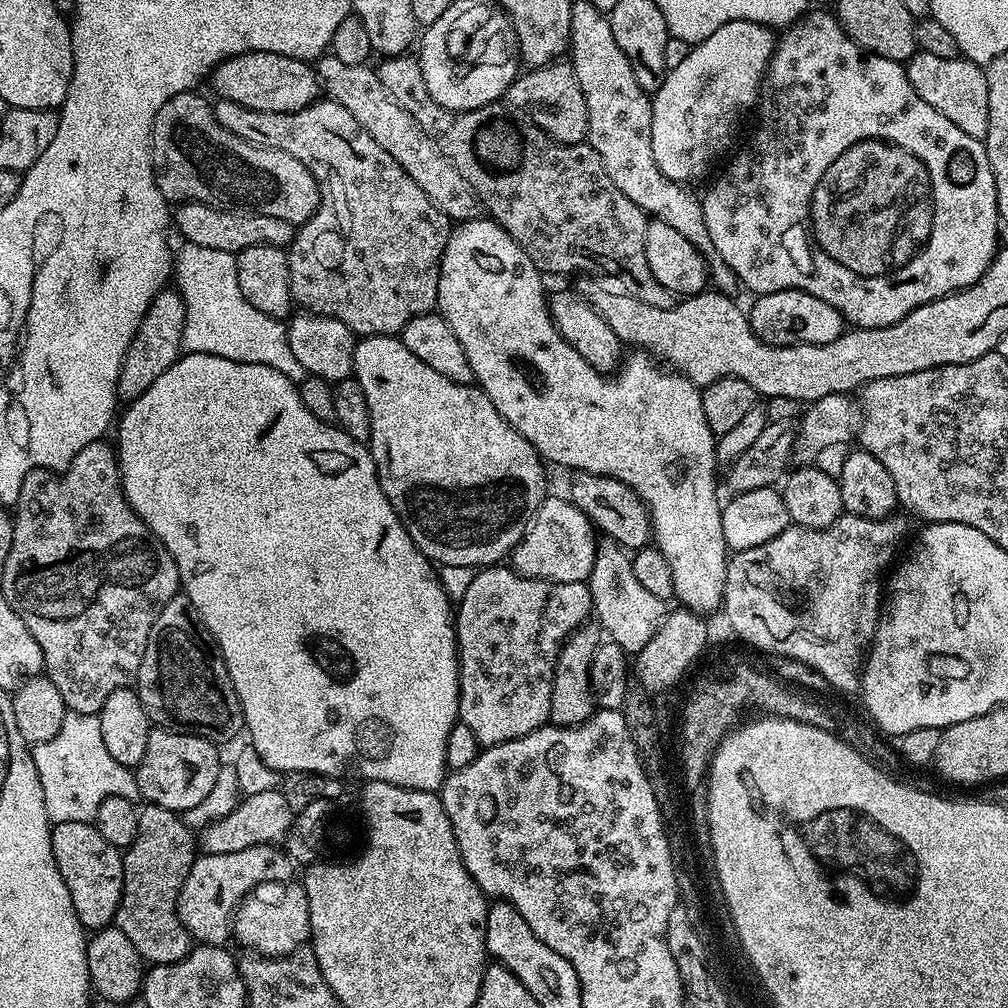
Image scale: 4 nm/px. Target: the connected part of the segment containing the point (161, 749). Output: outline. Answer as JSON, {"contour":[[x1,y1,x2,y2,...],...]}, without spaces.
{"contour":[[153,727,146,738,146,754,142,754,142,762,134,769,141,797,149,804,178,813,198,805,218,777,222,757,216,748,213,741,192,736,187,730]]}

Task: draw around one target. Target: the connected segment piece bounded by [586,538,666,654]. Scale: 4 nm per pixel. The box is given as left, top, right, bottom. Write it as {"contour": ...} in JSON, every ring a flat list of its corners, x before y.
{"contour":[[601,539,597,543,594,566,586,583,592,595,595,619,607,635,608,632,612,635,609,636,611,643,618,645,626,654,640,653,663,622,666,604,639,584,638,577,634,575,632,556,615,540]]}

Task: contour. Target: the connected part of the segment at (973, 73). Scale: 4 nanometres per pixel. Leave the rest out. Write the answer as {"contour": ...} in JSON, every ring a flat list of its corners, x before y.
{"contour":[[917,51,906,62,908,81,922,102,930,102,938,114,946,114,958,130,966,130,970,138,984,140,990,130,990,94,986,82,986,71,973,60,960,56,954,58,937,58,935,54]]}

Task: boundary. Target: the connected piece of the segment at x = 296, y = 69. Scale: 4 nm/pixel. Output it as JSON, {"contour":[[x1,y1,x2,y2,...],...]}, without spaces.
{"contour":[[243,52,232,56,212,69,211,80,219,99,238,102,238,106,250,110,274,114,302,110,308,104,316,103,322,92,315,71,305,61,273,52]]}

